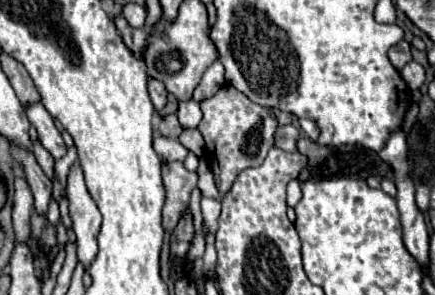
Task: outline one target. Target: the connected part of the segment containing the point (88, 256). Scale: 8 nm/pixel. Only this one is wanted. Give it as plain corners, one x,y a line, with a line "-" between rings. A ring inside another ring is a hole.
73,163
69,169
67,197
69,197
69,215
73,221
73,231
77,235
77,257
85,267
89,267
97,253
101,215
91,195
87,195
87,185
83,183
83,169
79,167
79,163

